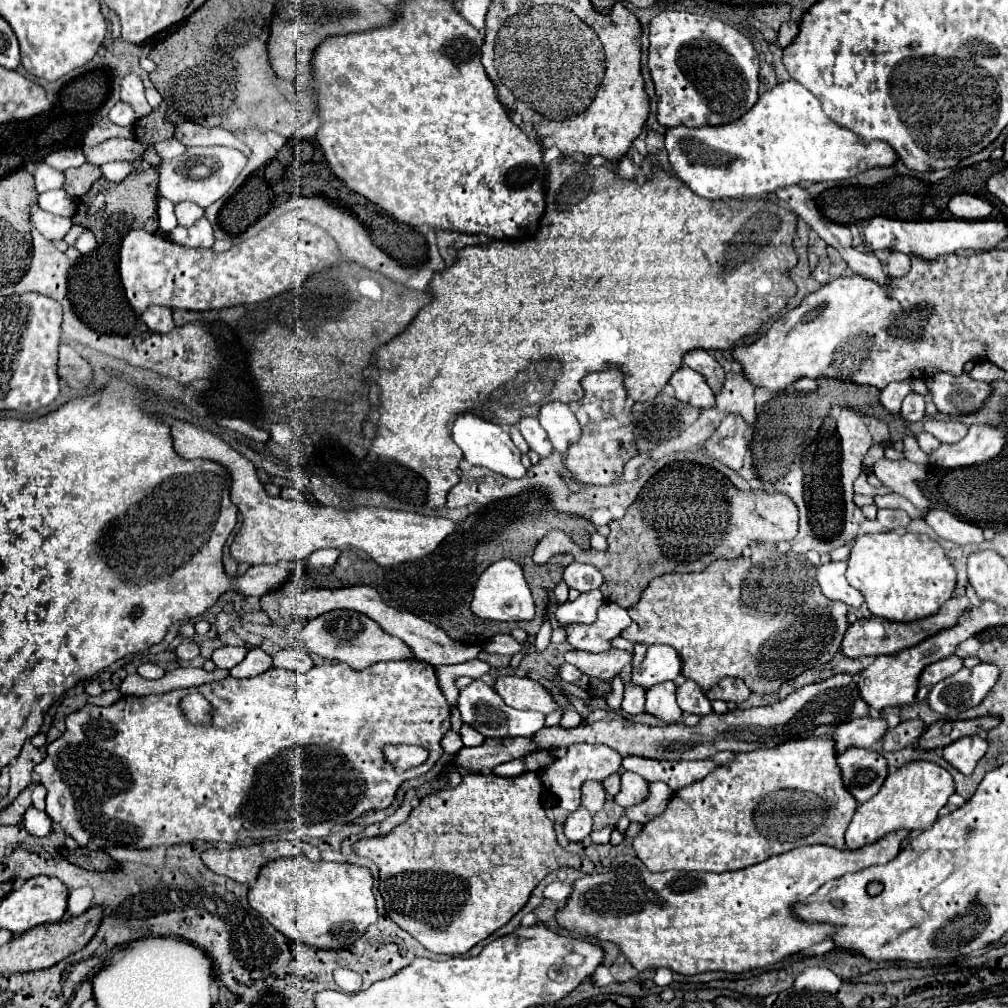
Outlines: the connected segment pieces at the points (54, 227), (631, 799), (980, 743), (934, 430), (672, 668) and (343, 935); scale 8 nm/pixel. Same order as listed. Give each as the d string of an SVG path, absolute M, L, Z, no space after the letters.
M40 208L32 210L30 222L48 240L64 240L64 236L72 228L72 218L54 216L54 214L48 214L48 212L40 210Z
M624 774L622 776L622 790L620 794L614 798L622 808L630 808L630 806L636 806L640 802L644 802L648 798L648 786L650 782L638 774Z
M964 736L956 742L952 742L948 748L944 748L944 758L958 768L962 774L972 774L978 760L986 754L988 742L980 736Z
M928 418L924 422L924 432L930 432L930 434L936 434L936 438L942 442L942 444L954 444L954 442L960 442L968 428L958 422L958 420L938 420L938 418Z
M654 644L648 648L644 662L632 670L632 682L642 688L650 688L654 684L676 680L682 676L682 658L672 646Z
M306 856L280 858L262 866L248 902L276 930L294 942L318 948L348 948L364 930L376 922L378 912L372 894L372 874L348 862L312 862Z

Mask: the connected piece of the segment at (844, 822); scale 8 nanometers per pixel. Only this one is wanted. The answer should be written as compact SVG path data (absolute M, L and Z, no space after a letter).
M832 736L792 738L774 748L758 748L750 754L738 754L730 764L718 766L702 780L676 790L666 810L644 824L642 832L634 838L634 852L652 872L726 872L748 868L756 862L768 860L774 854L788 852L798 846L826 844L834 848L846 848L844 834L858 808L858 802L844 786L842 770L836 758L836 740L832 740Z

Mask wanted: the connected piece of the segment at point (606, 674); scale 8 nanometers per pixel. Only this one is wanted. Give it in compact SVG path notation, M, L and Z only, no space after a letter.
M570 650L566 652L566 662L574 664L580 672L602 678L602 680L612 680L622 672L626 664L630 664L632 652L626 650L608 650L602 654L592 654L592 652L582 652L582 650Z

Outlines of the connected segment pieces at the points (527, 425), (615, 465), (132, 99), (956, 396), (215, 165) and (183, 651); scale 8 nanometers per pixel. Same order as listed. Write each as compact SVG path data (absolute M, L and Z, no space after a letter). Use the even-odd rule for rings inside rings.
M522 418L522 420L516 424L516 428L518 428L520 434L524 436L524 440L528 442L530 450L538 452L540 458L548 456L548 454L554 450L552 444L548 442L548 436L546 436L544 430L542 430L542 426L538 424L538 418Z
M610 364L606 370L592 372L582 378L584 398L574 406L582 436L566 452L566 468L574 478L586 484L614 484L622 474L626 462L636 452L636 418L632 414L632 400L624 388L624 372Z
M136 74L126 76L122 82L120 96L122 96L122 102L132 106L132 110L136 112L136 118L144 118L152 112L152 108L146 102L146 96L144 96L144 84L142 84L140 76L136 76Z
M936 374L926 382L938 412L948 416L972 414L980 410L986 404L986 400L992 396L992 386L988 382L972 380L968 378L968 374L960 376Z
M192 146L192 148L186 150L186 154L176 156L170 162L160 162L158 164L158 172L160 172L158 190L160 190L160 194L164 198L168 198L174 204L182 202L182 200L190 200L190 202L194 202L194 204L198 204L202 208L208 208L222 194L228 192L234 178L244 168L244 164L246 164L246 156L240 150L226 148L226 146L212 146L212 148ZM186 170L214 170L214 172L210 176L206 176L206 178L190 178L186 174Z
M182 642L182 644L176 648L176 656L178 656L178 660L190 662L190 660L194 660L194 658L200 656L200 648L198 648L196 644L192 644L192 642Z

